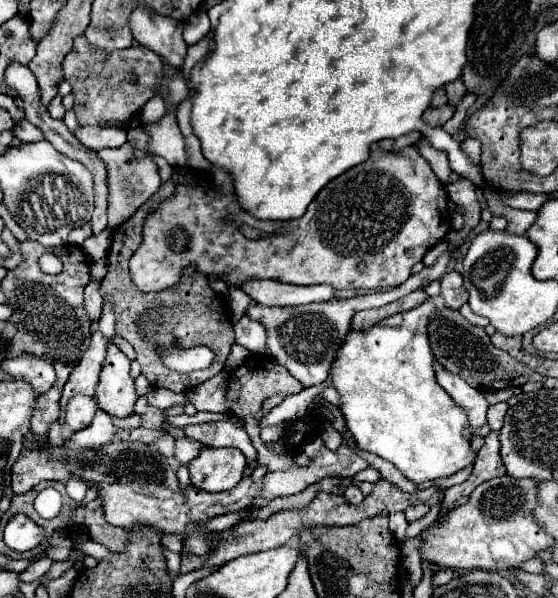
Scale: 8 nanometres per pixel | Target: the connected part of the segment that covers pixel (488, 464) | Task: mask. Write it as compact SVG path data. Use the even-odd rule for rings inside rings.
M499 432L487 434L485 436L485 444L483 444L483 448L477 454L477 460L475 460L471 476L463 484L457 484L457 486L453 486L453 488L449 488L445 492L445 500L443 500L439 518L443 518L449 512L449 508L453 508L453 502L457 498L469 496L479 484L483 484L483 482L487 482L487 480L491 480L491 478L497 476L497 462L501 458L499 456L499 448L501 448L501 444L499 444Z

